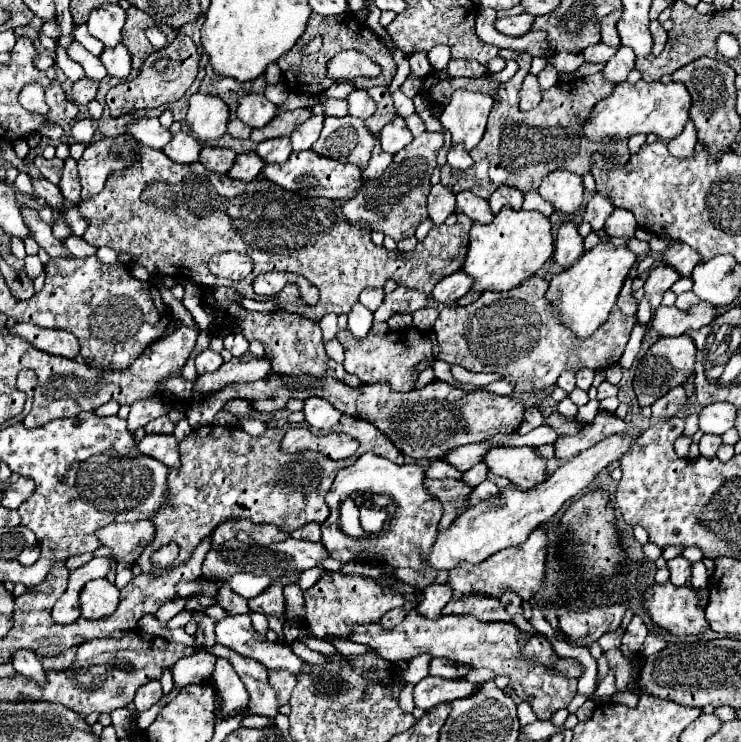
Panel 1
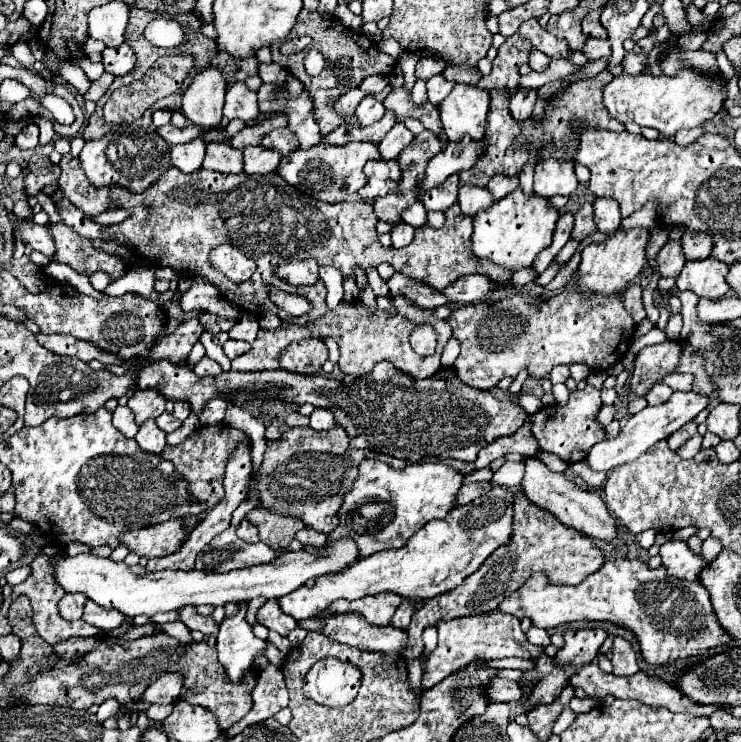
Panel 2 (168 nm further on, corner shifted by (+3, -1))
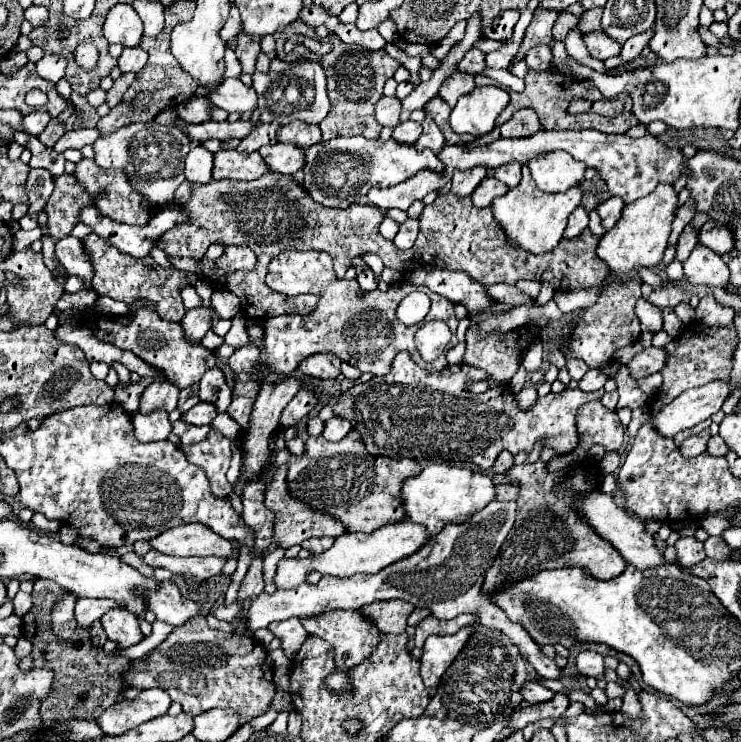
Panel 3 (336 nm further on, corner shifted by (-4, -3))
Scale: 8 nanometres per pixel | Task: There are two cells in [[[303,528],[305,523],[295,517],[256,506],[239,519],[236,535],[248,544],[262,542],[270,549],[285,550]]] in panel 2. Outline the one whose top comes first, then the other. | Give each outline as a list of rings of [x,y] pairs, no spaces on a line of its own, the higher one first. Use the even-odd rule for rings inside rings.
[[[261,506],[252,508],[245,517],[257,526],[260,542],[274,550],[285,550],[298,531],[306,528],[305,523],[295,517],[283,516]]]
[[[246,517],[239,519],[236,535],[248,544],[260,542],[257,526],[254,525],[254,522],[247,520]]]

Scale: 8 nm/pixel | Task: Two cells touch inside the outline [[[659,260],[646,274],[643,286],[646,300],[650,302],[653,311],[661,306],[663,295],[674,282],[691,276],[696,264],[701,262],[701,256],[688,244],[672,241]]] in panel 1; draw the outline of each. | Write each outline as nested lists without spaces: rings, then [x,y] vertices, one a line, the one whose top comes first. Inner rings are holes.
[[[670,242],[668,250],[659,258],[660,262],[671,265],[681,278],[691,276],[696,264],[701,262],[699,256],[693,248],[688,247],[684,242]]]
[[[658,261],[645,276],[645,297],[653,311],[661,306],[662,297],[674,282],[680,279],[680,275],[671,265]]]

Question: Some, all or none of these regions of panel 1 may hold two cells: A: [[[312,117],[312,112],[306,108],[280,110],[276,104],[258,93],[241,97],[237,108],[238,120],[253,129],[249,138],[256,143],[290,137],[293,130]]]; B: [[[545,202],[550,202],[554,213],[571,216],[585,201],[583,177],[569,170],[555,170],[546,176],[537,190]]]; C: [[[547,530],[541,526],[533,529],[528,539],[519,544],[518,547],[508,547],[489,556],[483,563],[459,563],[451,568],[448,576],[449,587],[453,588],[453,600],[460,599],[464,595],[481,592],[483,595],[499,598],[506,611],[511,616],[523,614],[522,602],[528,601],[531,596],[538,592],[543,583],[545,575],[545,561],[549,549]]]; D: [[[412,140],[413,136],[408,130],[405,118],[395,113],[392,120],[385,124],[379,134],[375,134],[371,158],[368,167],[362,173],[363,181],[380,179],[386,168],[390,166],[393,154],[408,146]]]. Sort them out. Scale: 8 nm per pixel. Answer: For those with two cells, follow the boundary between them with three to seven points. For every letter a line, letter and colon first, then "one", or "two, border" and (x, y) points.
A: two, border (280, 110), (265, 125), (253, 129)
B: one
C: two, border (499, 599), (505, 591), (511, 590), (523, 600)
D: two, border (379, 134), (381, 148), (392, 155)

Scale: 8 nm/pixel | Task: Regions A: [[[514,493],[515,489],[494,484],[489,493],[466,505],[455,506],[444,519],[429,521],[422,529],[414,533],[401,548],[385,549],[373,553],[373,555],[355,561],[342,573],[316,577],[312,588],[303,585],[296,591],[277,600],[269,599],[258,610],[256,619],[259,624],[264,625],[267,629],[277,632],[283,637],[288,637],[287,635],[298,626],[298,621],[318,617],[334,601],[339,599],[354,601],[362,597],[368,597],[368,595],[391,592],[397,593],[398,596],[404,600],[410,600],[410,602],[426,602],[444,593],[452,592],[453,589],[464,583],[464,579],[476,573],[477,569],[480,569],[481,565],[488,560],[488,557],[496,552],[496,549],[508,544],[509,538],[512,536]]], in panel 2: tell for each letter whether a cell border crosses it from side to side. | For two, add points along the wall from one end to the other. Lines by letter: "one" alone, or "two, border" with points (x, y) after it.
A: two, border (277, 600), (278, 606), (297, 622)

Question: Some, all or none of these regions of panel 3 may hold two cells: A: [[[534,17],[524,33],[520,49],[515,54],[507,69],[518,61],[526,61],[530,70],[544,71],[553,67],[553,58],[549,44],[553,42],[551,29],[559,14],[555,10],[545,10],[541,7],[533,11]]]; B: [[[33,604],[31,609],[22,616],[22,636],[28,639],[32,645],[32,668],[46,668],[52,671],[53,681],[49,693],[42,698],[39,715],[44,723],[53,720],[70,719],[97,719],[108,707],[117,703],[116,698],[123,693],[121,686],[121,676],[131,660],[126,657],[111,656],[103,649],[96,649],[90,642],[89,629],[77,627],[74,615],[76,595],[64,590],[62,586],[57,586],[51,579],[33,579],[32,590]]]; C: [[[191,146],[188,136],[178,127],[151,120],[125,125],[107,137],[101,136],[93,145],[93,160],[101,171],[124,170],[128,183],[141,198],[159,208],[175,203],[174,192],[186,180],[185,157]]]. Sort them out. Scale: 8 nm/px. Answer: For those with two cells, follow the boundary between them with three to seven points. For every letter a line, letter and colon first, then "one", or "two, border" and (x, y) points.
A: two, border (548, 45), (539, 44), (534, 46), (524, 58)
B: two, border (66, 591), (48, 612), (51, 631), (58, 638), (66, 639), (77, 627)
C: one

